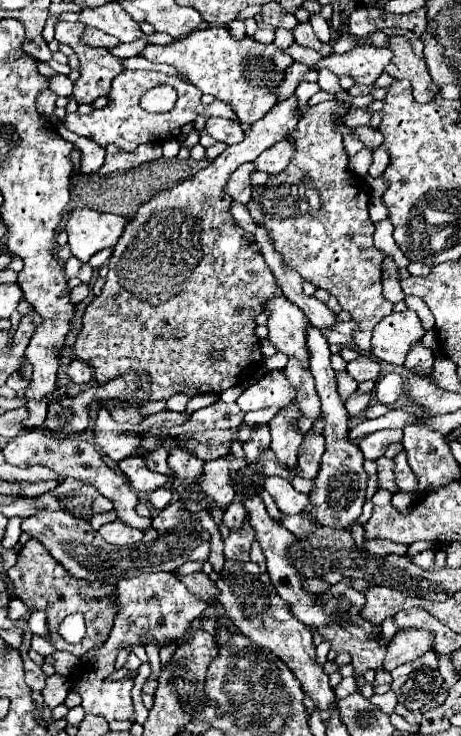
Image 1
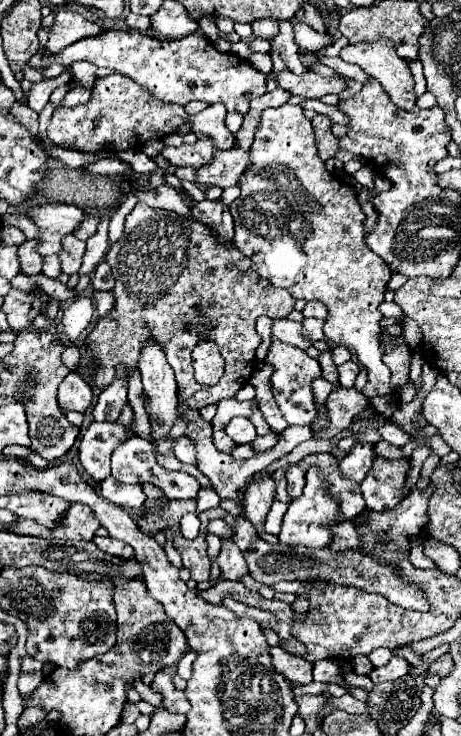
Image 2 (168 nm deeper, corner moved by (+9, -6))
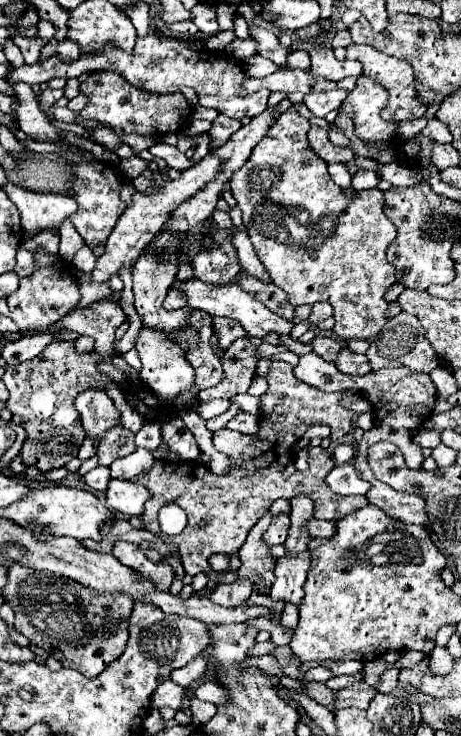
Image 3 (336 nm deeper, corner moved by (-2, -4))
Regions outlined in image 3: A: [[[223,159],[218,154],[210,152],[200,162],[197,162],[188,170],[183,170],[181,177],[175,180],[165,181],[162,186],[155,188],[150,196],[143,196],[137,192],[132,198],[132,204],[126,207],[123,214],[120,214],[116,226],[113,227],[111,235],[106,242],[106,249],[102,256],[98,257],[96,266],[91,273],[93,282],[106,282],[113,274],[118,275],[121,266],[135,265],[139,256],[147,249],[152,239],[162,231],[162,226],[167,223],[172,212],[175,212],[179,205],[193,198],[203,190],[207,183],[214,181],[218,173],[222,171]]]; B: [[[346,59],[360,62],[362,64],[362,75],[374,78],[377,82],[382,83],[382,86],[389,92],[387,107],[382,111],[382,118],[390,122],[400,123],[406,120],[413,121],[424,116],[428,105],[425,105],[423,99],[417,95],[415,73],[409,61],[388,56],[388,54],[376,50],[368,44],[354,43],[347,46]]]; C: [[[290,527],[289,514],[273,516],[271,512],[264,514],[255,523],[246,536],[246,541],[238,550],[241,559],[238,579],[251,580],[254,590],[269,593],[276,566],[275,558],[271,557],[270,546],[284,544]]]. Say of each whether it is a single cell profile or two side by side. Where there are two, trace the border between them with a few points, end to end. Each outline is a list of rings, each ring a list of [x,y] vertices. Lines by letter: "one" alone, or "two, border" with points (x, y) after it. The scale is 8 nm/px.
A: one
B: one
C: two, border (274, 517), (264, 537), (270, 545)

